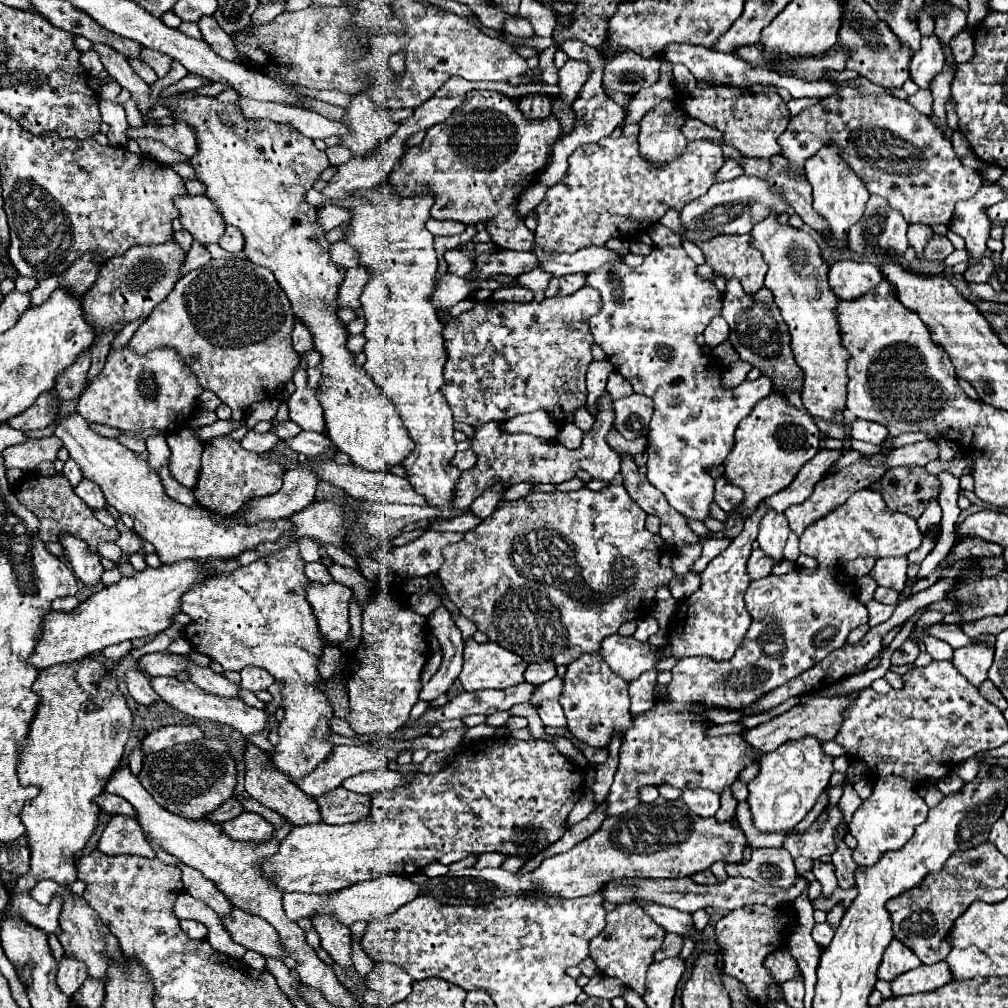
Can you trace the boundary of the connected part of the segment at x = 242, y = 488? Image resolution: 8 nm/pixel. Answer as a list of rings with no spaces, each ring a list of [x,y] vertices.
[[[217,436],[203,448],[199,482],[193,492],[201,506],[221,514],[235,514],[245,500],[275,494],[283,484],[283,472],[285,468],[279,468],[279,464],[267,464],[263,454],[241,448],[241,442],[229,436]]]

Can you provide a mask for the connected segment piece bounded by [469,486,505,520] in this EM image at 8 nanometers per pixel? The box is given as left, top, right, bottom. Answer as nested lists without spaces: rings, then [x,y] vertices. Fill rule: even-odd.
[[[493,486],[493,488],[489,488],[485,494],[481,494],[477,500],[473,500],[473,504],[471,504],[471,512],[475,514],[475,516],[479,516],[481,520],[483,518],[487,518],[487,516],[491,516],[493,514],[493,510],[497,508],[497,504],[499,504],[499,500],[501,500],[501,494],[503,494],[503,486]]]

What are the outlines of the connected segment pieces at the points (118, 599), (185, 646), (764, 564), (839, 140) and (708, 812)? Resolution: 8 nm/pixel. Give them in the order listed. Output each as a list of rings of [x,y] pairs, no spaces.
[[[183,560],[161,568],[145,568],[135,578],[121,578],[117,584],[95,592],[81,602],[75,612],[47,612],[43,616],[41,634],[29,664],[43,670],[55,664],[87,658],[101,652],[109,644],[163,632],[171,626],[171,616],[179,612],[179,598],[197,578],[199,566],[193,560]]]
[[[179,636],[179,638],[175,638],[175,640],[169,644],[167,652],[169,652],[169,654],[189,654],[189,652],[191,652],[191,644],[189,644],[189,640],[187,640],[185,636]]]
[[[753,550],[751,552],[751,558],[747,560],[747,576],[751,580],[769,576],[771,574],[771,568],[773,568],[773,562],[767,560],[767,556],[761,550]]]
[[[843,86],[833,96],[819,100],[815,106],[791,118],[787,130],[779,136],[779,146],[781,156],[789,162],[791,168],[803,168],[803,164],[813,156],[813,152],[819,152],[821,146],[837,146],[841,158],[853,168],[867,190],[871,194],[883,196],[891,208],[903,214],[907,224],[949,226],[955,204],[959,200],[971,200],[971,196],[975,196],[975,192],[979,192],[983,186],[977,170],[965,166],[955,156],[951,142],[935,128],[927,116],[919,114],[907,100],[899,100],[891,94],[863,94],[855,86]]]
[[[703,788],[685,790],[681,800],[689,806],[693,814],[703,816],[703,818],[711,818],[719,810],[719,796],[711,790],[703,790]]]

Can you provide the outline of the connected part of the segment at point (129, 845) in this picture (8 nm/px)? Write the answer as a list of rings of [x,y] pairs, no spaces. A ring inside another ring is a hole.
[[[123,814],[111,816],[109,824],[105,826],[97,850],[111,856],[121,854],[137,854],[143,858],[155,858],[155,852],[147,844],[143,830],[135,818],[127,818]]]

